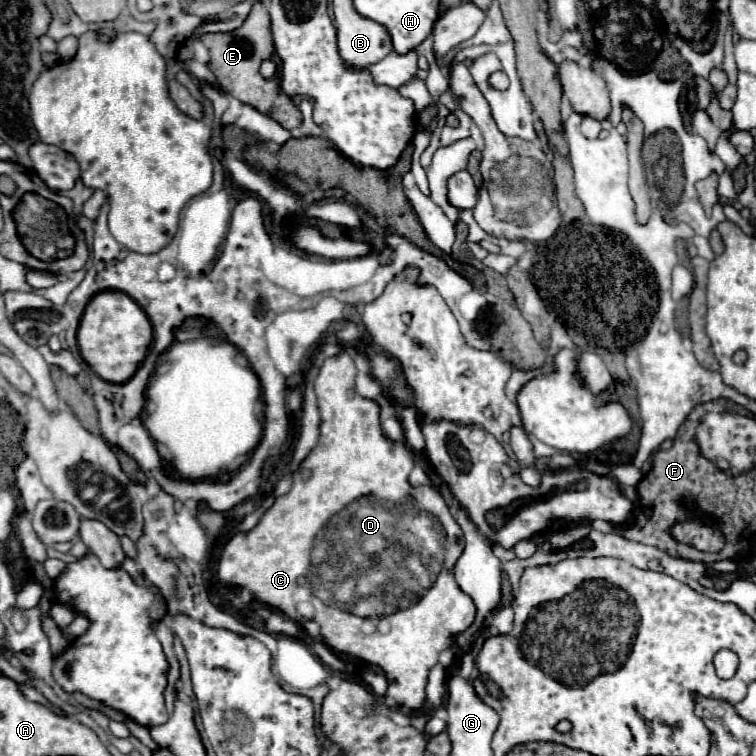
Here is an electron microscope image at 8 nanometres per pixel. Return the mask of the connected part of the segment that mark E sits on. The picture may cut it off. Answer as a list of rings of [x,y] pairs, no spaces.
[[[255,3],[245,23],[233,31],[233,33],[209,33],[201,37],[203,45],[209,49],[209,69],[215,73],[219,85],[225,89],[225,93],[233,95],[245,105],[251,105],[263,115],[273,117],[281,127],[295,129],[301,125],[301,113],[295,107],[295,103],[281,93],[281,79],[275,75],[271,79],[265,79],[259,73],[259,65],[265,59],[273,57],[273,39],[269,37],[269,13],[263,3]]]

